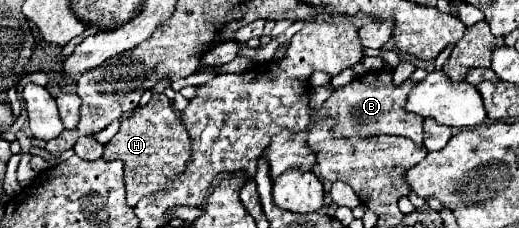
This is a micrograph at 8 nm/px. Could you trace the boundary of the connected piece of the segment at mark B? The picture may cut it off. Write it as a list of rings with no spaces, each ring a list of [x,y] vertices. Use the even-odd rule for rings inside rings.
[[[385,70],[357,76],[355,84],[347,84],[347,88],[333,92],[321,110],[313,110],[311,122],[317,122],[317,120],[331,116],[337,120],[333,134],[343,134],[343,136],[393,134],[393,136],[405,136],[405,138],[413,140],[415,144],[423,144],[423,118],[405,112],[407,92],[413,86],[415,86],[415,82],[411,82],[411,80],[407,80],[403,86],[395,86],[393,74],[385,72]]]

